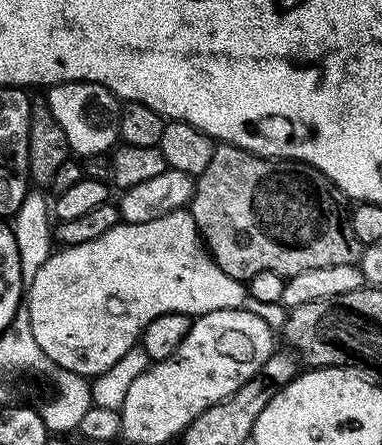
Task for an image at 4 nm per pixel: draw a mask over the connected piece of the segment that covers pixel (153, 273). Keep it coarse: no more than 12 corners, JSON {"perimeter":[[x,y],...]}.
{"perimeter":[[186,209],[55,250],[24,295],[57,368],[241,308]]}

